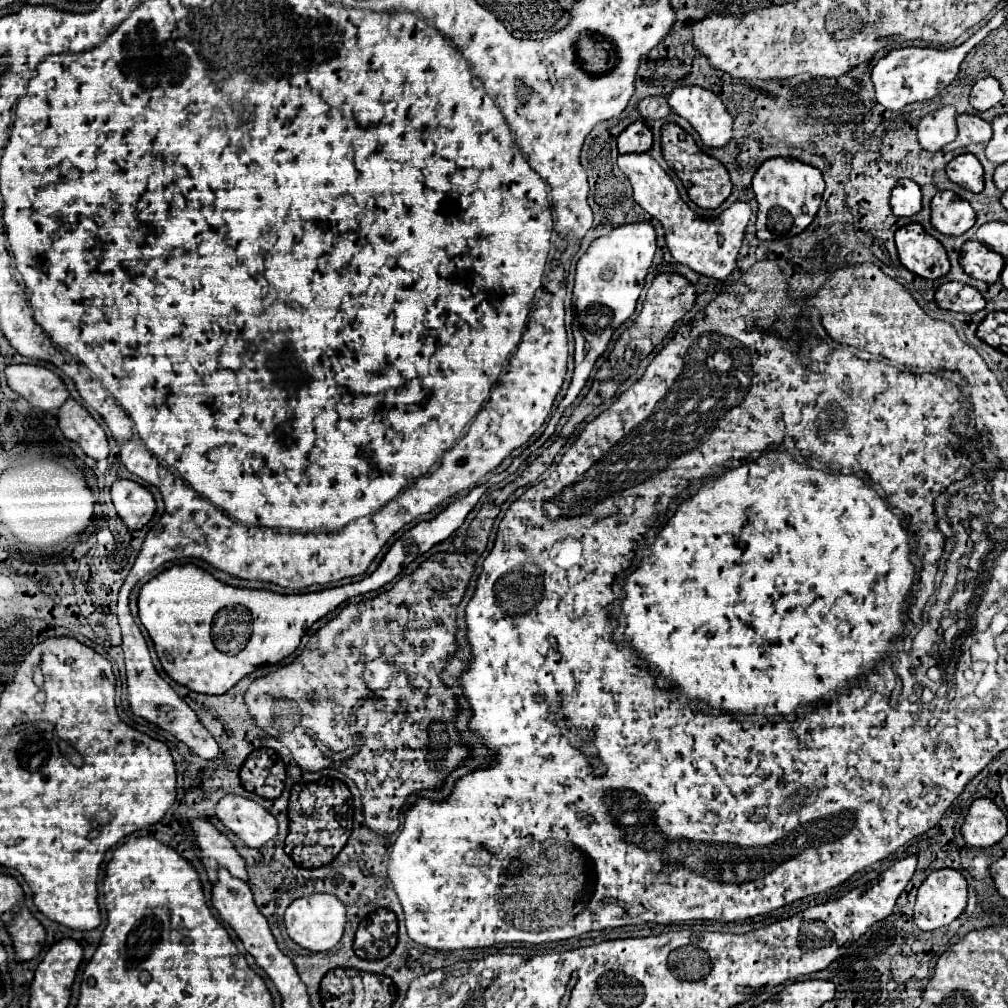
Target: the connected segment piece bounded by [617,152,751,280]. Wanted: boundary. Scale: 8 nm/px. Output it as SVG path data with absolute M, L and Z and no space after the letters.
M643 152L643 154L621 154L617 164L633 186L635 202L645 212L649 212L653 218L657 218L663 224L667 248L673 254L673 258L679 264L689 266L697 274L711 276L715 280L727 280L735 270L735 260L737 260L739 248L743 244L743 236L745 236L745 228L747 228L747 222L749 222L749 216L751 216L751 208L745 202L735 202L727 210L721 212L719 224L707 222L707 220L699 218L679 198L677 186L673 184L669 174L647 152Z

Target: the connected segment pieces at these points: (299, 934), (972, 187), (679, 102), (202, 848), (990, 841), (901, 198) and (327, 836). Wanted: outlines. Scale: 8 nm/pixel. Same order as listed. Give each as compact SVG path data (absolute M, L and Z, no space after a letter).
M309 894L293 900L285 910L287 934L303 948L311 952L331 950L343 936L345 928L345 904L335 894Z
M959 154L947 164L947 176L961 188L979 194L983 190L983 166L973 154Z
M681 86L669 94L669 106L685 118L709 148L723 148L733 138L733 118L721 98L701 86Z
M203 818L193 820L193 832L197 838L197 846L199 846L199 858L203 860L205 868L207 868L207 876L213 884L217 882L219 868L227 868L231 872L231 876L235 876L243 882L249 882L245 860L239 856L239 852L235 850L235 846L229 842L227 836L217 832Z
M979 798L971 804L961 834L969 846L989 848L1007 834L1007 818L991 798Z
M899 180L891 194L895 216L913 216L921 210L921 188L913 180Z
M325 778L321 782L293 784L289 798L289 834L285 840L285 852L297 862L297 866L319 868L329 864L345 846L353 826L353 800L347 784L337 778Z

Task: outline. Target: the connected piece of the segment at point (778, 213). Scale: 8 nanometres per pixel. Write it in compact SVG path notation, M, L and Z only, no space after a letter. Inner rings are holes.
M777 156L765 160L753 176L753 192L759 202L757 224L755 224L757 238L777 240L777 238L791 238L803 232L813 222L819 210L823 190L825 182L817 168L789 156ZM783 214L787 214L789 218L783 218Z

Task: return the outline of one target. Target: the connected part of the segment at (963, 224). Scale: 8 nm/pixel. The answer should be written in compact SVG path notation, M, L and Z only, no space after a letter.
M937 192L931 200L931 224L947 236L961 236L975 224L975 210L953 192Z

